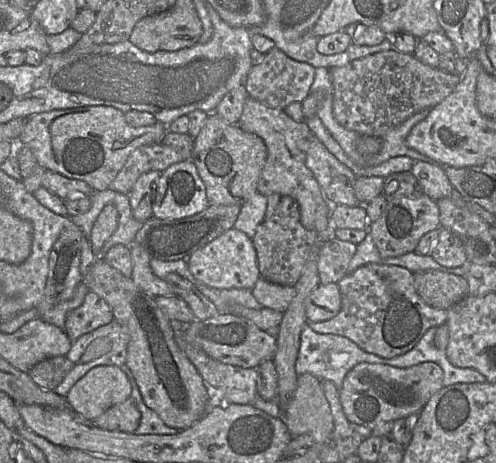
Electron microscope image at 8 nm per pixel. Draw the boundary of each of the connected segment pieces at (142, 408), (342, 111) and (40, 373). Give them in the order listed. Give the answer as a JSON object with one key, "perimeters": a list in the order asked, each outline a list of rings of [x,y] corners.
{"perimeters":[[[[126,364],[120,366],[121,370],[126,374],[130,384],[131,384],[131,395],[130,398],[136,404],[140,412],[140,424],[134,431],[137,435],[176,435],[179,430],[175,428],[170,428],[166,426],[159,416],[151,409],[149,409],[141,396],[137,383],[127,367]]],[[[388,50],[388,51],[378,52],[376,54],[354,60],[345,66],[332,68],[330,69],[330,71],[331,71],[331,79],[333,85],[332,111],[335,120],[341,126],[343,126],[348,130],[354,131],[363,136],[372,136],[372,137],[384,137],[392,129],[403,124],[405,121],[407,121],[410,117],[412,117],[416,113],[419,113],[425,109],[433,109],[455,90],[455,88],[457,87],[457,85],[461,80],[461,76],[458,73],[449,73],[442,70],[441,68],[432,67],[430,65],[421,62],[413,54],[403,53],[398,50]]],[[[56,356],[37,363],[28,373],[40,388],[53,391],[72,367],[73,363],[66,356]]]]}

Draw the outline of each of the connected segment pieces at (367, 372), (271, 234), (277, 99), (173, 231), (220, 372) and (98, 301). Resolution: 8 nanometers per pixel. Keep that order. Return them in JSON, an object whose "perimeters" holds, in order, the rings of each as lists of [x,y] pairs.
{"perimeters":[[[[363,362],[347,373],[339,389],[339,398],[352,425],[361,425],[373,431],[387,421],[394,422],[410,414],[419,413],[443,387],[443,371],[433,362],[423,362],[408,368]]],[[[281,196],[275,213],[264,219],[252,238],[260,276],[265,280],[282,286],[295,286],[300,279],[311,249],[318,244],[318,236],[309,232],[300,221],[297,201],[290,196]]],[[[275,47],[264,54],[264,59],[260,64],[253,65],[245,80],[244,87],[253,99],[270,108],[284,110],[291,103],[301,103],[307,97],[314,80],[315,69],[308,63],[290,58],[282,50]]],[[[242,204],[235,205],[209,205],[203,211],[189,217],[180,219],[158,219],[150,217],[142,223],[135,235],[134,241],[140,244],[150,257],[163,261],[188,260],[196,250],[233,228],[239,215]]],[[[178,336],[178,347],[194,365],[216,405],[251,405],[257,393],[256,368],[242,368],[218,362],[199,351],[192,351]]],[[[89,290],[83,303],[71,311],[65,321],[65,331],[73,342],[81,335],[110,323],[114,319],[108,303]]]]}

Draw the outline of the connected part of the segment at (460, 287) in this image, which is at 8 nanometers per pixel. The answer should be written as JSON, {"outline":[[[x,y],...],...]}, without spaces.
{"outline":[[[438,270],[413,273],[414,287],[429,306],[449,309],[469,295],[466,278]]]}

